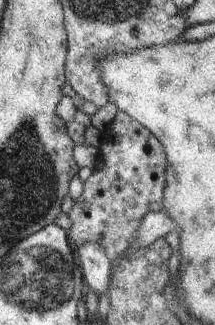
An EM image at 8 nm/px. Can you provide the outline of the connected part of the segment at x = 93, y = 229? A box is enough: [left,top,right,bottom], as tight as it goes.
[68,111,168,263]

